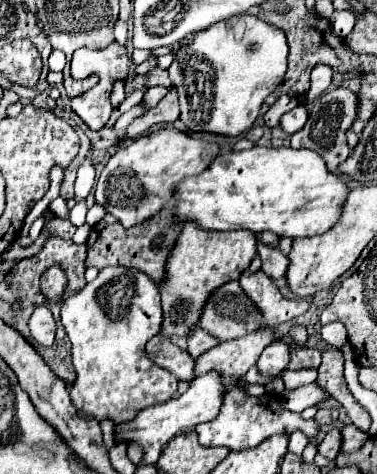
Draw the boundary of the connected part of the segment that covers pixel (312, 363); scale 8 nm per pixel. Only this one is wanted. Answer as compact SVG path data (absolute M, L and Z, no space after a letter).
M289 344L289 352L291 352L291 358L287 364L289 370L303 370L303 368L317 370L321 364L321 352L315 348L295 348Z

